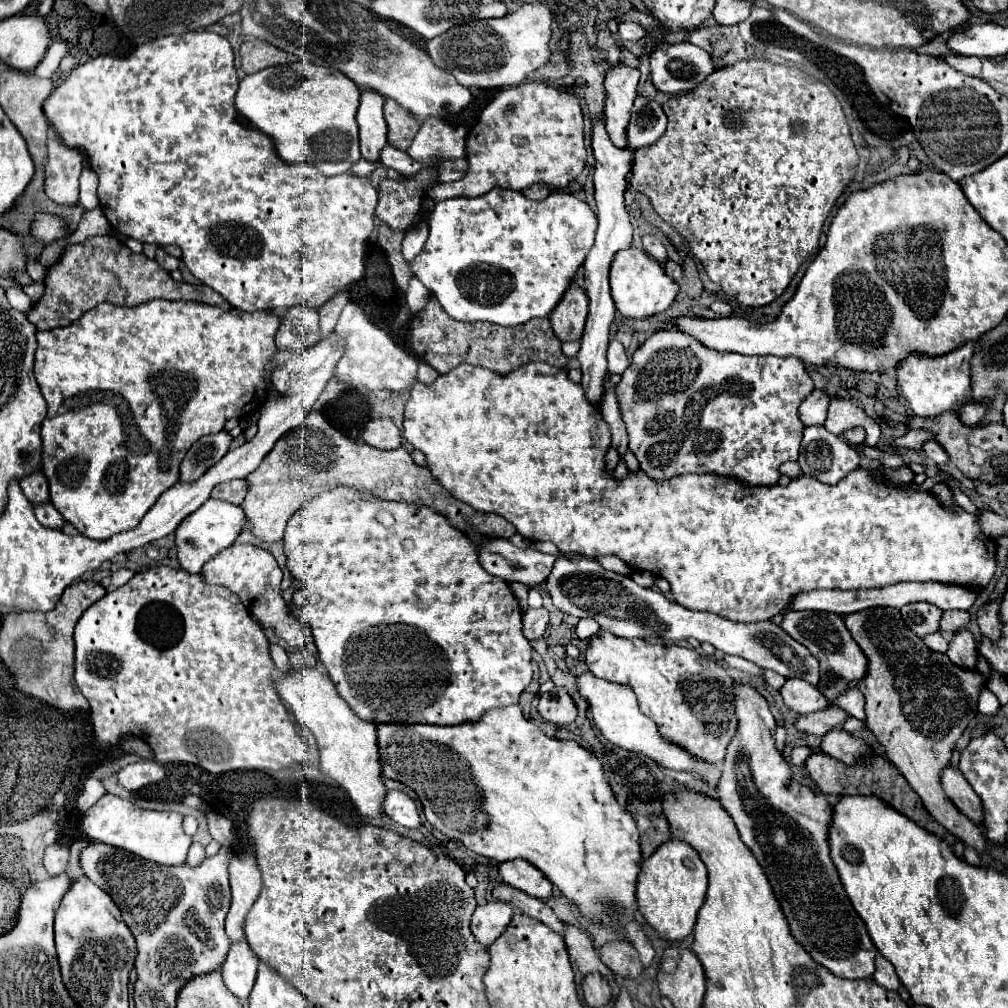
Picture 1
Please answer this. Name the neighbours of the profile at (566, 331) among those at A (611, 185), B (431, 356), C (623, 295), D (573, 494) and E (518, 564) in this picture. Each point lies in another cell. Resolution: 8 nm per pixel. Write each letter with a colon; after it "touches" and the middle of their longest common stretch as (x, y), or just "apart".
A: touches (587, 313)
B: touches (553, 331)
C: apart
D: apart
E: apart

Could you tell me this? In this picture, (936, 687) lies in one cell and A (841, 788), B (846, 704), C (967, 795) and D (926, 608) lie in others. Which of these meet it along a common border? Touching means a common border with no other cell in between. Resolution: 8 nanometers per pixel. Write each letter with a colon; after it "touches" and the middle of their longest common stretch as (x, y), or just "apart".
A: touches (921, 800)
B: touches (864, 699)
C: touches (951, 800)
D: touches (907, 625)

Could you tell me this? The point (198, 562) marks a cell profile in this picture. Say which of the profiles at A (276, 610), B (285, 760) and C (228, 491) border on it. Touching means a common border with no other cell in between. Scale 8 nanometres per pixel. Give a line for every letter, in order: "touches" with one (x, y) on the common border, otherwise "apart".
A: touches (216, 555)
B: touches (190, 573)
C: touches (225, 500)

